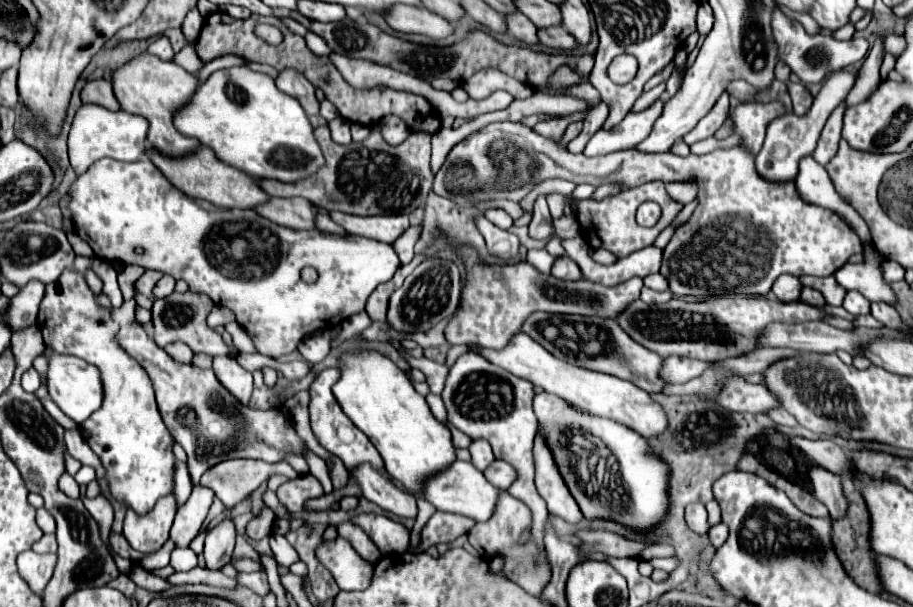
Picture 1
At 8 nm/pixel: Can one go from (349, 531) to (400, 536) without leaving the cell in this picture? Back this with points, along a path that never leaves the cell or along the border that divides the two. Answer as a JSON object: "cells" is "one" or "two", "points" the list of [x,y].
{"cells":"two","points":[[350,521],[360,527],[370,537],[370,541],[378,547],[378,551],[383,556]]}

